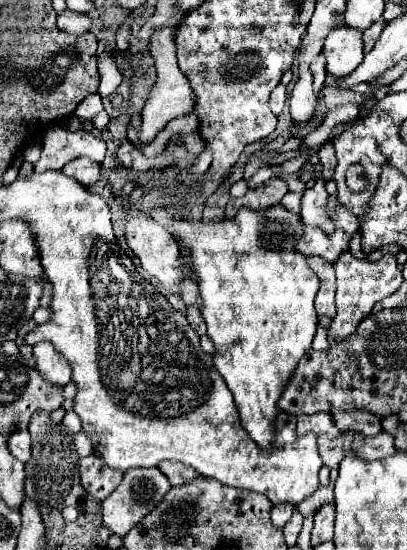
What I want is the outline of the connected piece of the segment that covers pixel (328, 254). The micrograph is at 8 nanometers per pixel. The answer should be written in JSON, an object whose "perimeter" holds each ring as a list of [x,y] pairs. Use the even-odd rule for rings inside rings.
{"perimeter":[[[302,226],[304,234],[296,242],[296,252],[304,256],[322,256],[328,262],[336,262],[338,256],[348,248],[348,234],[334,230],[332,234],[324,232],[318,226]]]}

